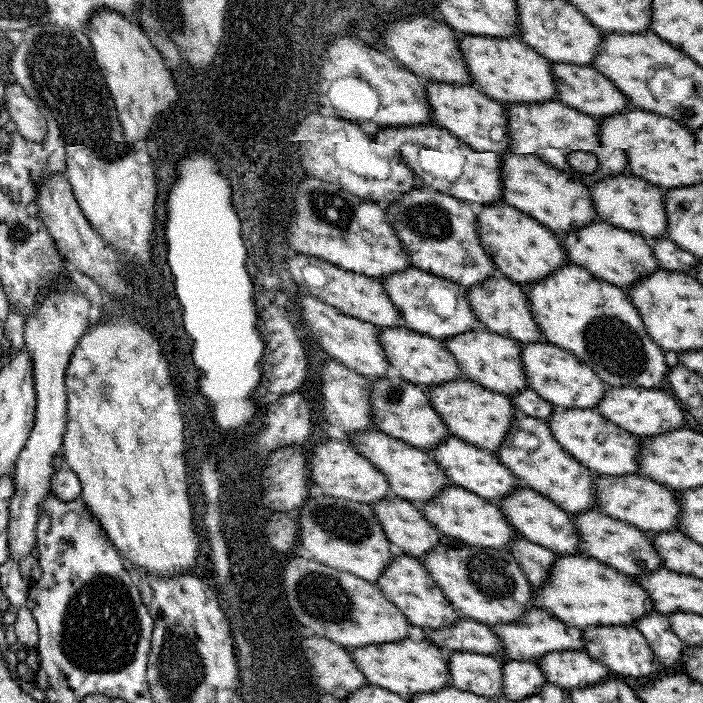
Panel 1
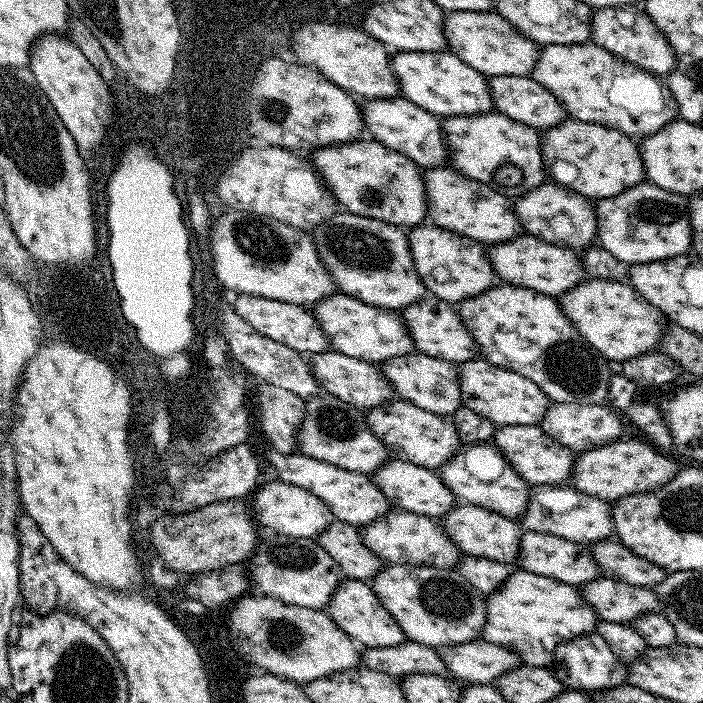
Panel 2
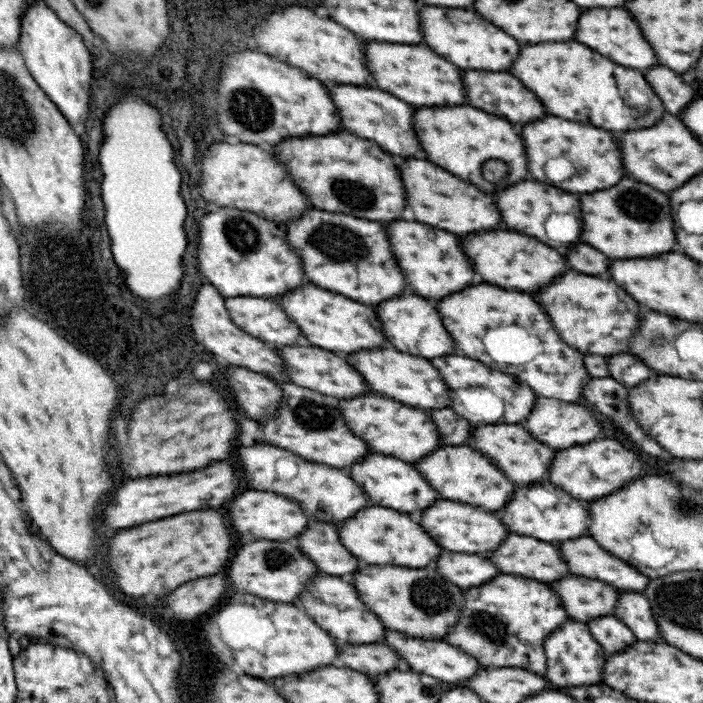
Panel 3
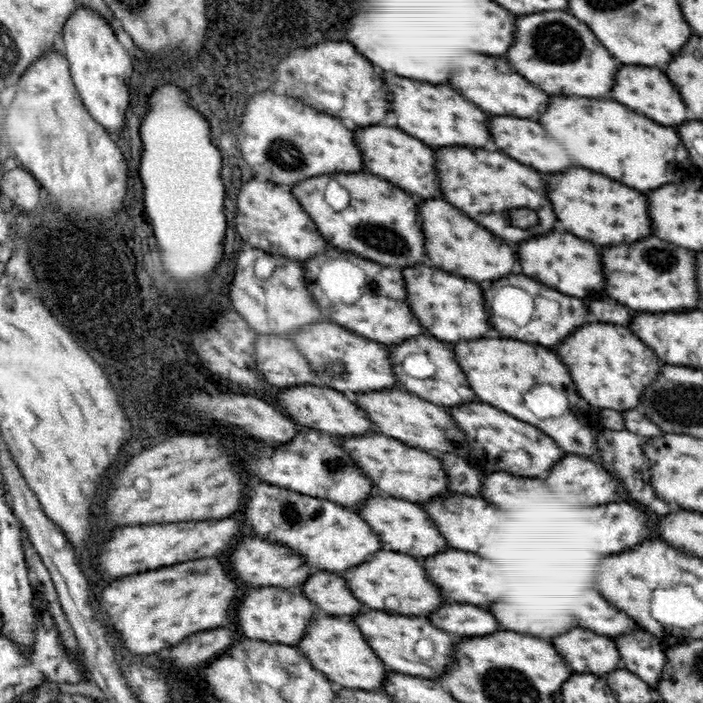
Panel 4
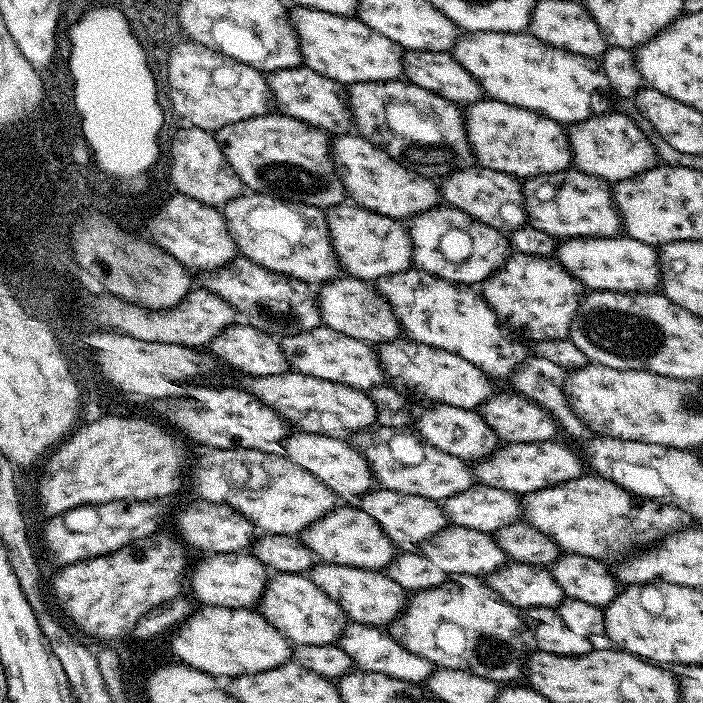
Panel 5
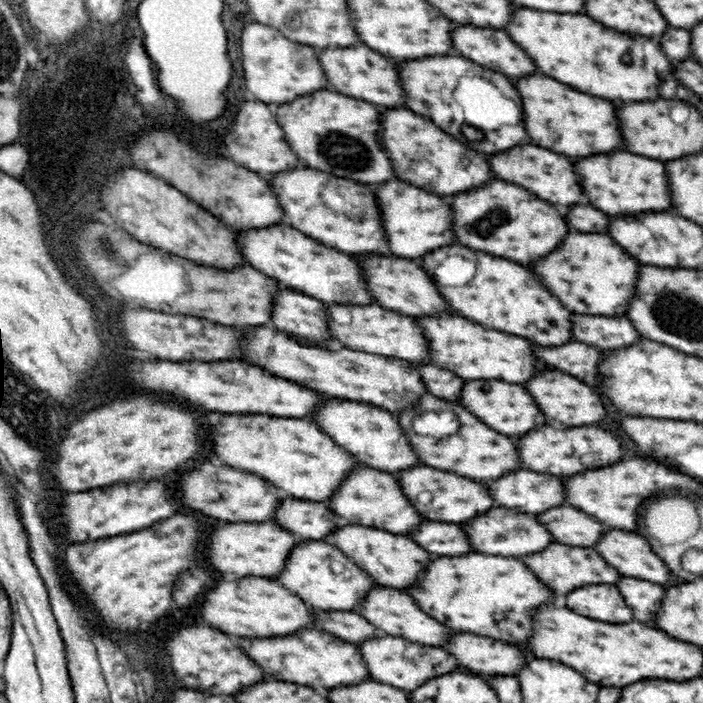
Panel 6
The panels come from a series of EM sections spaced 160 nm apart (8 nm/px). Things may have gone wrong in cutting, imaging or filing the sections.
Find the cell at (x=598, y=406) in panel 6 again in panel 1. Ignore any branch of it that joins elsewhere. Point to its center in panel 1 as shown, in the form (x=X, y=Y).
(x=642, y=412)

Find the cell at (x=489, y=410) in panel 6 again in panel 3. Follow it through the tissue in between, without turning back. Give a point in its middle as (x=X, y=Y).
(x=521, y=459)

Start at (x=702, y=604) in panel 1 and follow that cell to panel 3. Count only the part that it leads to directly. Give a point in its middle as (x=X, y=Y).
(x=585, y=599)

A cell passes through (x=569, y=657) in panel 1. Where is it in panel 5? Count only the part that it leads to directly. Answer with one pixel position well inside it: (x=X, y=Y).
(x=470, y=693)

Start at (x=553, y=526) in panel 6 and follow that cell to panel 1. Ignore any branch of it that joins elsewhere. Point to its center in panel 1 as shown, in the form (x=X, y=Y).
(x=675, y=552)

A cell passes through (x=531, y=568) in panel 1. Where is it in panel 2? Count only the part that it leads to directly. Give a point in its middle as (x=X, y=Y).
(x=486, y=576)

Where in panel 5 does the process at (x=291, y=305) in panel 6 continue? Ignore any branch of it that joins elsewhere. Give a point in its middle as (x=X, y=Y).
(x=255, y=353)

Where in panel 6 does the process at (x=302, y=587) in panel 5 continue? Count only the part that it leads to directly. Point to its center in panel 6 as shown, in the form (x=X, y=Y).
(x=317, y=574)

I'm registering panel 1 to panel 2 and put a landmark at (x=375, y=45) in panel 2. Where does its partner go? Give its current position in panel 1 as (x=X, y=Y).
(x=419, y=17)

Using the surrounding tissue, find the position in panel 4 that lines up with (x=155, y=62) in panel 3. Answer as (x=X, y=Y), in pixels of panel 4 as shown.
(x=207, y=102)

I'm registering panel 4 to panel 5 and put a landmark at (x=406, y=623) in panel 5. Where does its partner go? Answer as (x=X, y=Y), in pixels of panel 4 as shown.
(x=422, y=667)

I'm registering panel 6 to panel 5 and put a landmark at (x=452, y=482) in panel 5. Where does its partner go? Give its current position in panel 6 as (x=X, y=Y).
(x=525, y=464)

